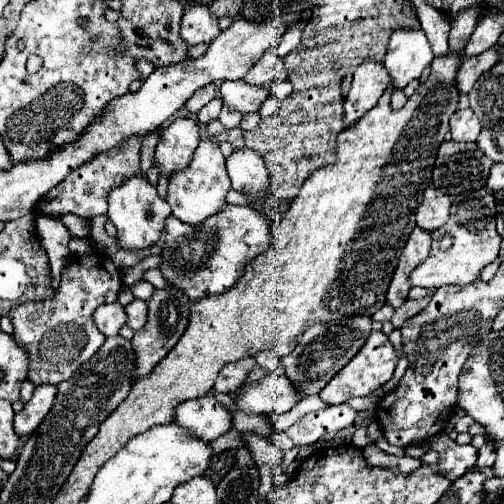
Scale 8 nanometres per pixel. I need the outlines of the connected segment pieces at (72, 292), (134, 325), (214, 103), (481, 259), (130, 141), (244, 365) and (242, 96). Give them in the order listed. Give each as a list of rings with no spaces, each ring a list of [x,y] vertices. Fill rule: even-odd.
[[[79,256],[73,258],[61,278],[61,286],[55,292],[55,298],[47,302],[25,302],[15,306],[9,312],[13,322],[13,338],[29,352],[29,372],[27,380],[35,386],[53,384],[71,378],[71,374],[87,362],[99,346],[105,342],[105,336],[93,324],[93,312],[97,306],[115,302],[121,290],[119,268],[107,256]]]
[[[133,300],[131,304],[125,306],[125,312],[127,312],[127,324],[121,328],[121,336],[131,340],[131,336],[141,330],[147,322],[147,302],[145,300]]]
[[[213,98],[209,104],[205,104],[205,106],[197,112],[197,120],[199,120],[201,124],[209,124],[211,120],[215,120],[215,118],[219,116],[221,106],[223,106],[221,98]]]
[[[481,208],[481,210],[459,210],[449,218],[449,222],[435,230],[433,234],[431,254],[423,264],[419,264],[411,272],[411,284],[423,288],[441,288],[449,284],[471,284],[479,278],[481,270],[491,264],[499,256],[499,234],[495,230],[495,210]]]
[[[151,132],[125,138],[123,142],[119,142],[119,148],[97,154],[91,162],[79,166],[79,170],[73,172],[73,178],[65,178],[59,186],[55,186],[55,190],[49,190],[47,198],[39,202],[37,212],[53,218],[61,218],[63,214],[77,214],[81,218],[95,218],[99,214],[107,214],[107,194],[111,192],[111,186],[119,186],[119,182],[127,182],[127,178],[135,174],[135,170],[139,170],[139,150],[147,134]]]
[[[243,358],[231,364],[225,364],[217,376],[217,382],[213,386],[215,392],[223,392],[223,394],[233,394],[237,392],[237,388],[243,384],[247,372],[255,366],[253,358]]]
[[[227,80],[221,84],[221,98],[223,102],[241,114],[257,112],[263,100],[267,98],[269,90],[263,86],[251,86],[243,80]]]

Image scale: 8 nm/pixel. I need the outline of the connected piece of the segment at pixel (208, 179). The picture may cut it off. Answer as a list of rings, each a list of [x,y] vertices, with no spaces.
[[[201,140],[191,160],[191,166],[173,174],[173,178],[169,180],[167,202],[175,218],[187,224],[199,224],[221,210],[221,206],[225,204],[225,194],[229,190],[231,190],[231,182],[229,182],[229,176],[225,170],[225,158],[219,146],[213,140]]]

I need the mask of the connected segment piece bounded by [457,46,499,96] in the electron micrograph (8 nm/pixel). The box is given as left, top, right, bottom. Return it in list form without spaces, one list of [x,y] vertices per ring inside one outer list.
[[[493,46],[491,50],[479,54],[479,56],[473,56],[473,58],[467,58],[459,72],[457,72],[457,90],[461,96],[469,94],[473,84],[479,80],[481,74],[485,74],[485,70],[491,70],[491,66],[495,66],[495,62],[499,60],[499,48]]]

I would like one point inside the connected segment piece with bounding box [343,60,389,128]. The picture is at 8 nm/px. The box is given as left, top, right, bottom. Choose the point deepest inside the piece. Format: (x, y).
(371, 79)

